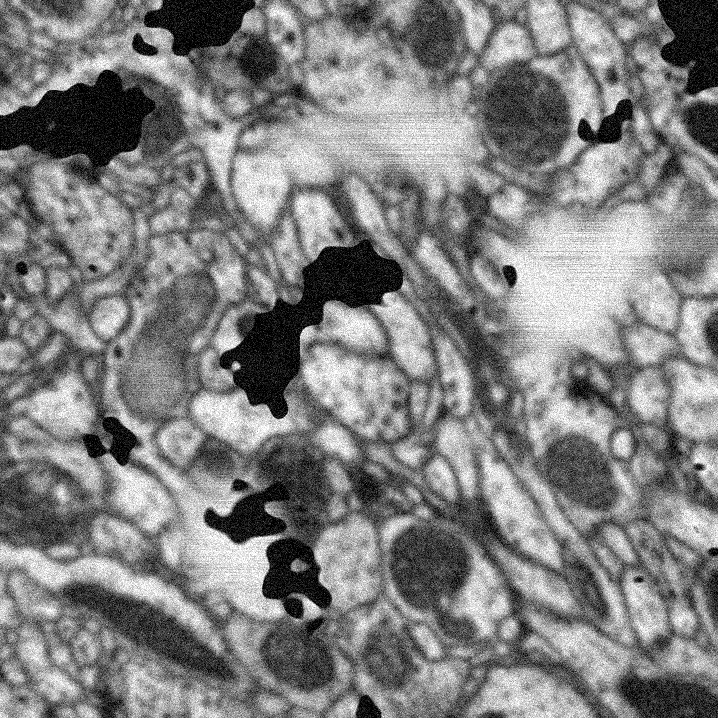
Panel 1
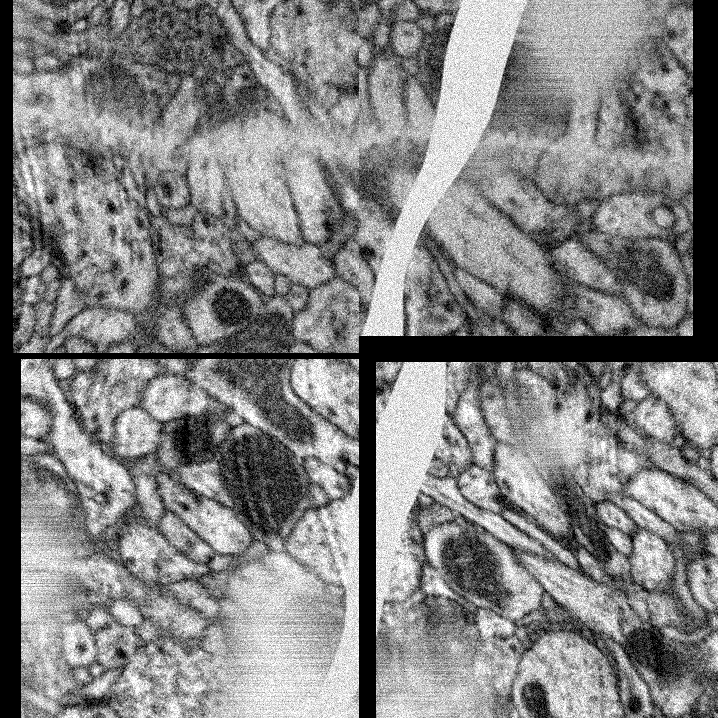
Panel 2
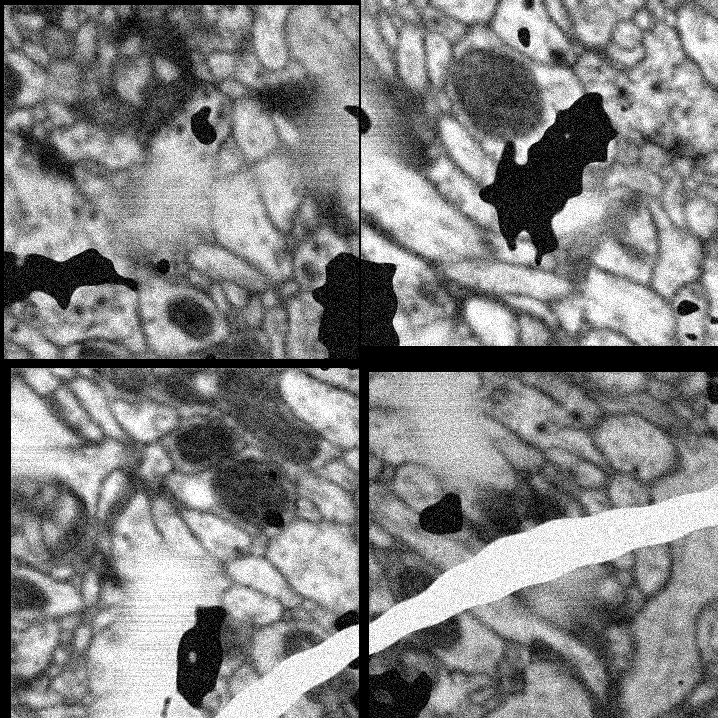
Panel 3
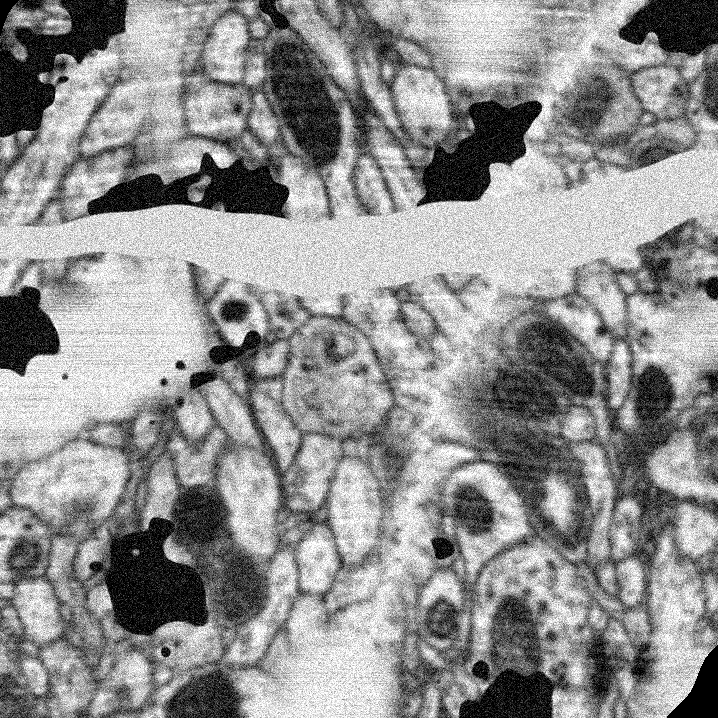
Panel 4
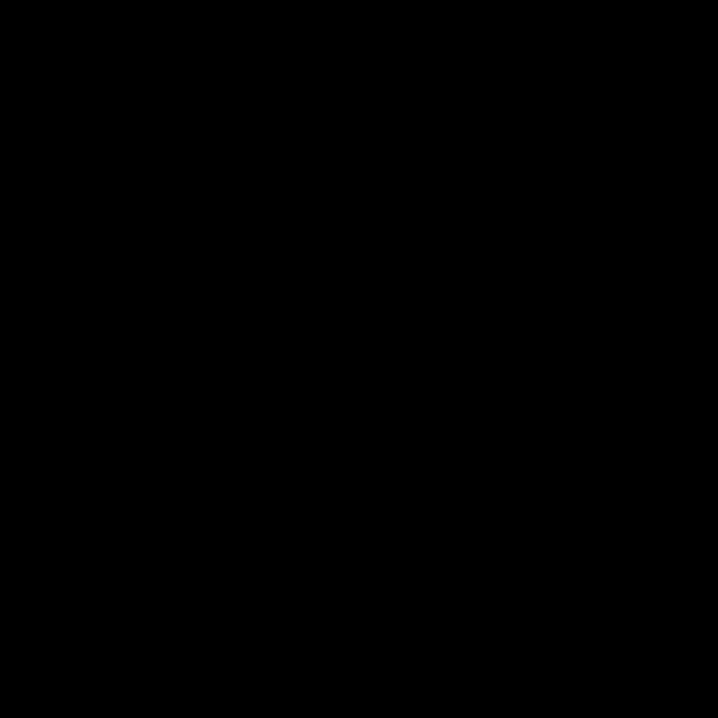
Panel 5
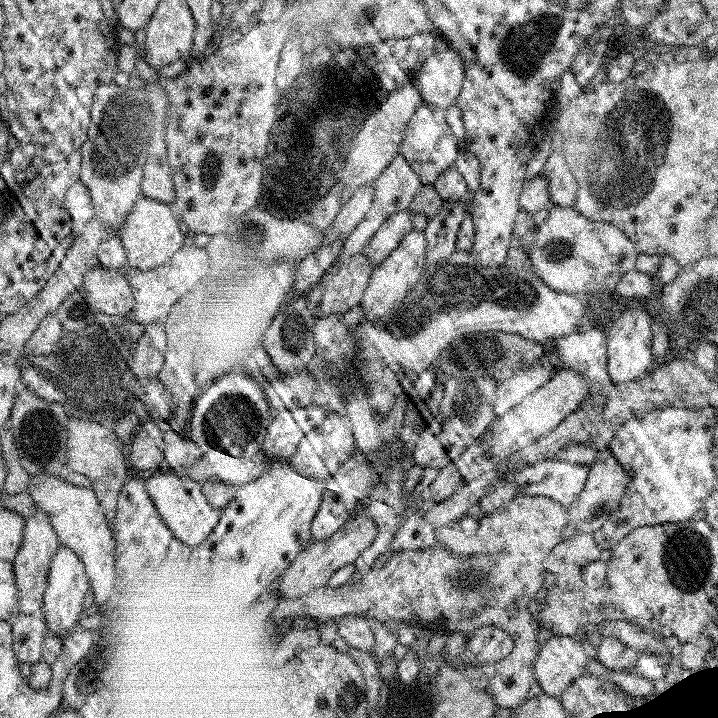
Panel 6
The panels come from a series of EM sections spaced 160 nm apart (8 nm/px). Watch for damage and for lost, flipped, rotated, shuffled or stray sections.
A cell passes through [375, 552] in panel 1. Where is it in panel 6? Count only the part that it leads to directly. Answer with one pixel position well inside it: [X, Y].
[518, 536]

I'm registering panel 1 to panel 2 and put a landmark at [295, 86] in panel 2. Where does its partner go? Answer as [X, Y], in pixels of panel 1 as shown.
[328, 114]

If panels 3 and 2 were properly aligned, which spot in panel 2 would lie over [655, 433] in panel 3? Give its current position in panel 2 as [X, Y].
[656, 470]

